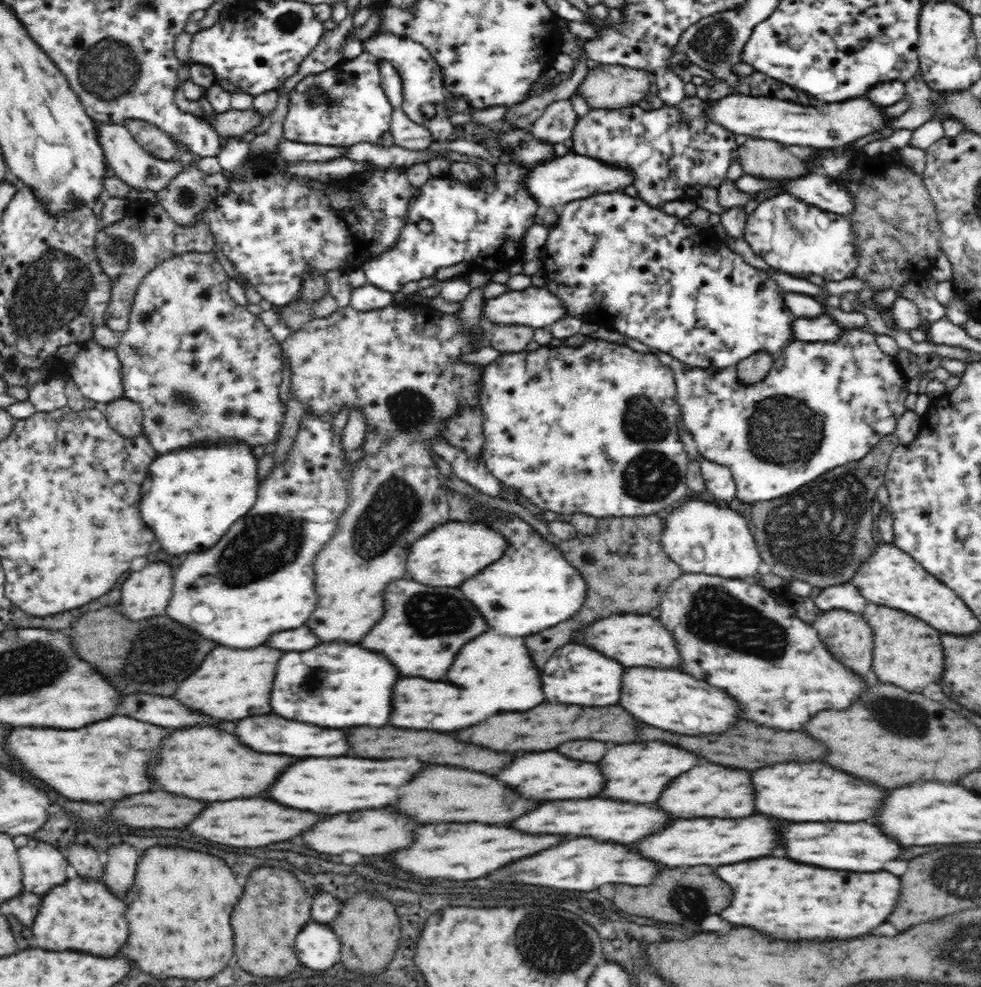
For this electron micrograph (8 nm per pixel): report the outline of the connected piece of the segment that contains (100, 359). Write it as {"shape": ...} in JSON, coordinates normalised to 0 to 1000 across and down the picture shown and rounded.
{"shape":[[[96,342],[87,344],[84,349],[78,349],[78,351],[80,356],[76,357],[70,367],[67,367],[64,378],[80,390],[83,398],[90,404],[91,408],[103,407],[110,409],[124,402],[126,396],[123,389],[123,369],[119,355],[98,348]]]}

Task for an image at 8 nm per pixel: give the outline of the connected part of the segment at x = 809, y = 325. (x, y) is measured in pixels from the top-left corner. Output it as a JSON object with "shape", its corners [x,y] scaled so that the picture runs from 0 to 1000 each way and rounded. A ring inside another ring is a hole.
{"shape":[[[834,320],[834,322],[811,322],[811,328],[807,328],[807,345],[818,347],[842,347],[849,345],[852,340],[859,339],[860,332],[850,328],[846,322]]]}

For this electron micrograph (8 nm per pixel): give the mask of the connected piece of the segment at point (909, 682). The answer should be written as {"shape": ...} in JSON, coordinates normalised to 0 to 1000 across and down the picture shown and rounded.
{"shape":[[[897,614],[895,620],[887,626],[887,632],[893,640],[891,644],[891,681],[897,691],[901,693],[911,693],[915,697],[922,697],[924,701],[938,701],[944,697],[948,691],[956,691],[962,681],[962,657],[958,652],[958,640],[950,636],[948,632],[942,632],[940,628],[934,628],[934,624],[926,624],[924,620],[907,618]]]}

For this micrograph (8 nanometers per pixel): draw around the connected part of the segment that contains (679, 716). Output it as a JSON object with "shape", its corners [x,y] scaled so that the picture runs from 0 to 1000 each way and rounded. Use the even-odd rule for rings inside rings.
{"shape":[[[640,677],[632,713],[661,736],[695,746],[742,742],[746,734],[758,729],[754,725],[754,717],[750,717],[750,709],[746,709],[740,701],[734,701],[734,697],[726,697],[724,693],[707,689],[701,683],[671,677]]]}

